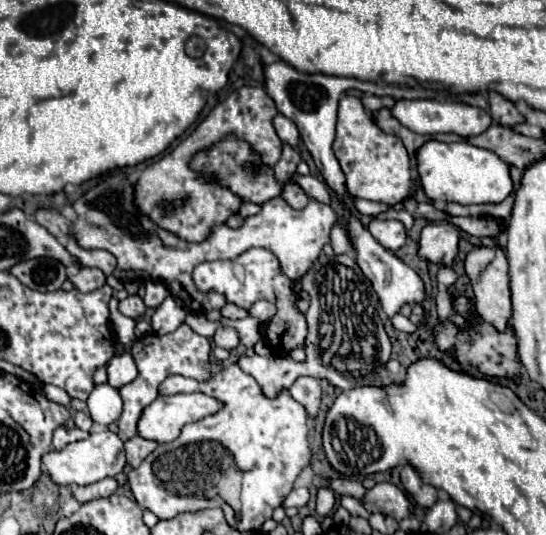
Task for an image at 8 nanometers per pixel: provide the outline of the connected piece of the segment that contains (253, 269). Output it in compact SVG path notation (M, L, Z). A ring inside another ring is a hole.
M249 249L233 261L201 263L193 271L193 283L199 291L221 293L227 299L227 303L235 303L237 307L243 307L243 309L249 309L259 299L271 301L275 305L277 313L265 323L263 335L265 335L265 341L269 343L273 355L285 357L293 349L303 347L305 337L307 337L307 321L305 321L305 315L297 309L297 291L295 291L293 281L287 279L287 275L283 275L283 271L279 267L279 259L275 259L275 255L271 251Z

